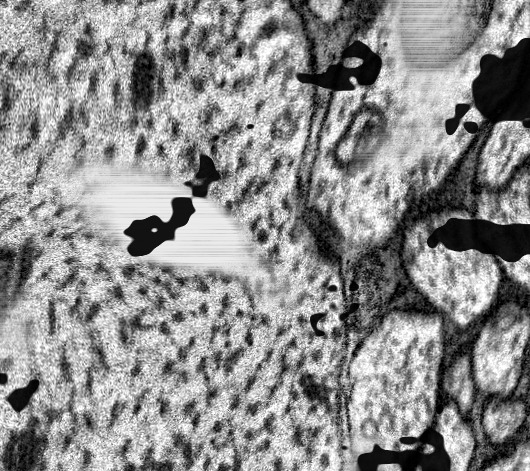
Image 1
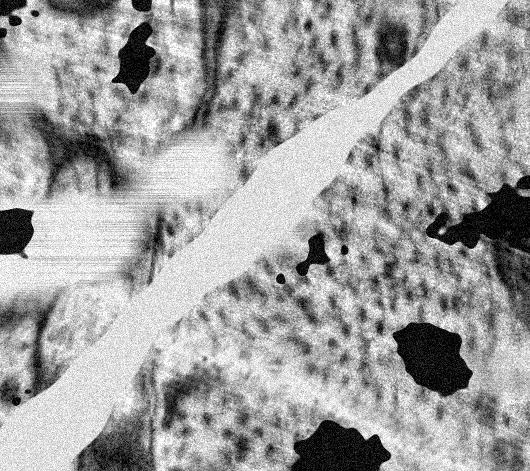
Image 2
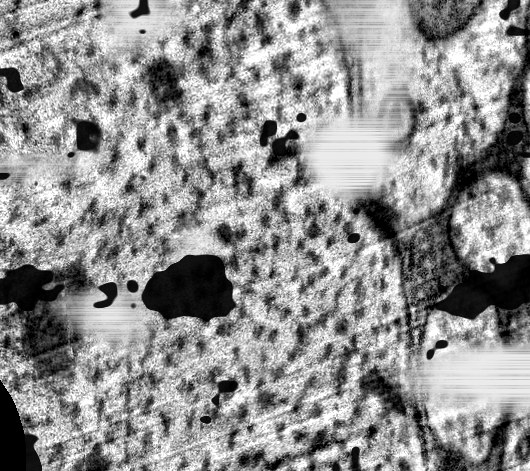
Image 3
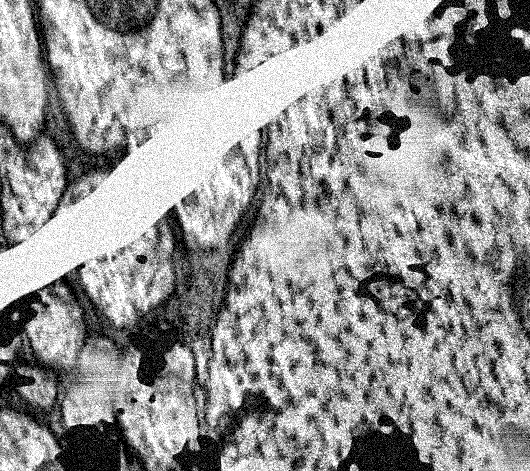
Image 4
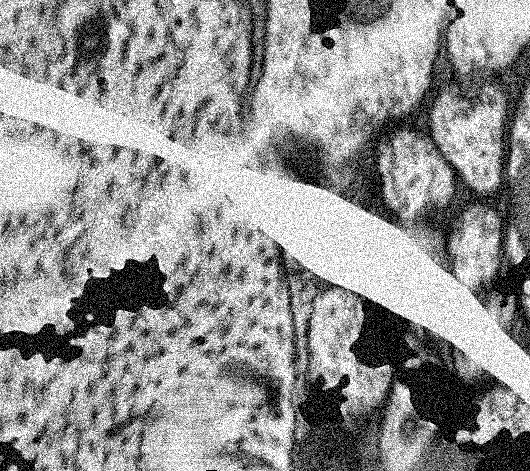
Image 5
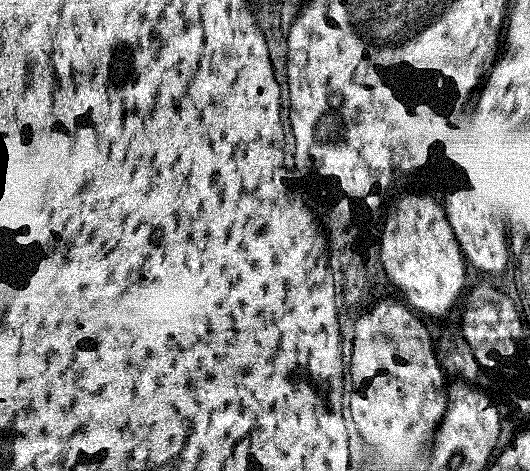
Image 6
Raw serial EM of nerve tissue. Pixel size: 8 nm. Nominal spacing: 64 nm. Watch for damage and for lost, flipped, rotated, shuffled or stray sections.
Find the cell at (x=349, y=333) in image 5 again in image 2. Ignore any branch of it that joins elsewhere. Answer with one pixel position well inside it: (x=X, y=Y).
(x=80, y=319)

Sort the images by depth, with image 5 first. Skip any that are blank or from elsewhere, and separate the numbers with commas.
5, 2, 4, 6, 3, 1

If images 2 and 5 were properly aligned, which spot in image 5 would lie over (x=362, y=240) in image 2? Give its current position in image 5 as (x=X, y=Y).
(x=103, y=242)

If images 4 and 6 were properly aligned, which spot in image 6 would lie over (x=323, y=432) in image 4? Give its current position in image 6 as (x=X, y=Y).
(x=240, y=408)

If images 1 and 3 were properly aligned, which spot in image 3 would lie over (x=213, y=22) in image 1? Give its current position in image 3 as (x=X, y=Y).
(x=236, y=15)

